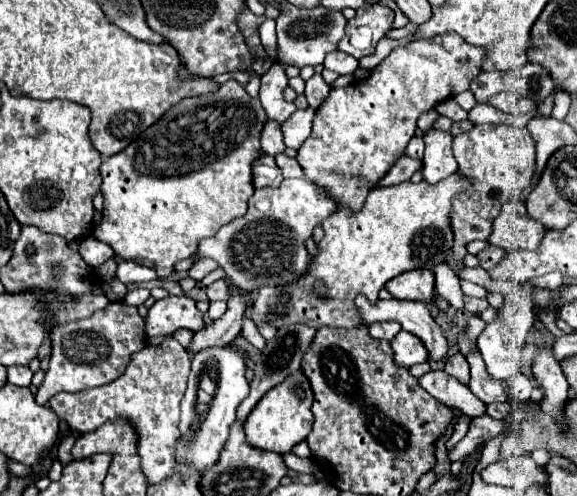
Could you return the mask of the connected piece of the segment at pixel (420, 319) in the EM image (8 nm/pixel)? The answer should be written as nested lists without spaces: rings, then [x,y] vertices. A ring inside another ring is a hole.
[[[359,294],[355,298],[357,312],[365,324],[375,324],[383,320],[395,320],[403,330],[417,334],[427,350],[429,358],[443,360],[447,356],[447,339],[441,328],[431,317],[429,304],[425,302],[409,302],[409,300],[377,300],[375,304],[367,300],[367,296]]]

